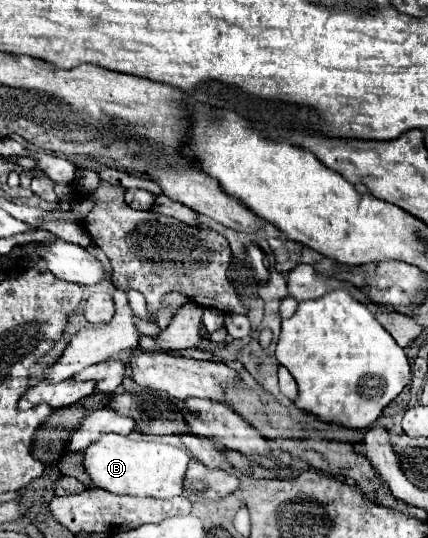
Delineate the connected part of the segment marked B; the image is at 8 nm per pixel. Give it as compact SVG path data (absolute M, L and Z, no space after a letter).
M104 434L98 442L84 450L84 468L98 488L114 494L174 498L184 492L184 474L190 464L190 456L176 446L148 440L130 440L118 434Z

